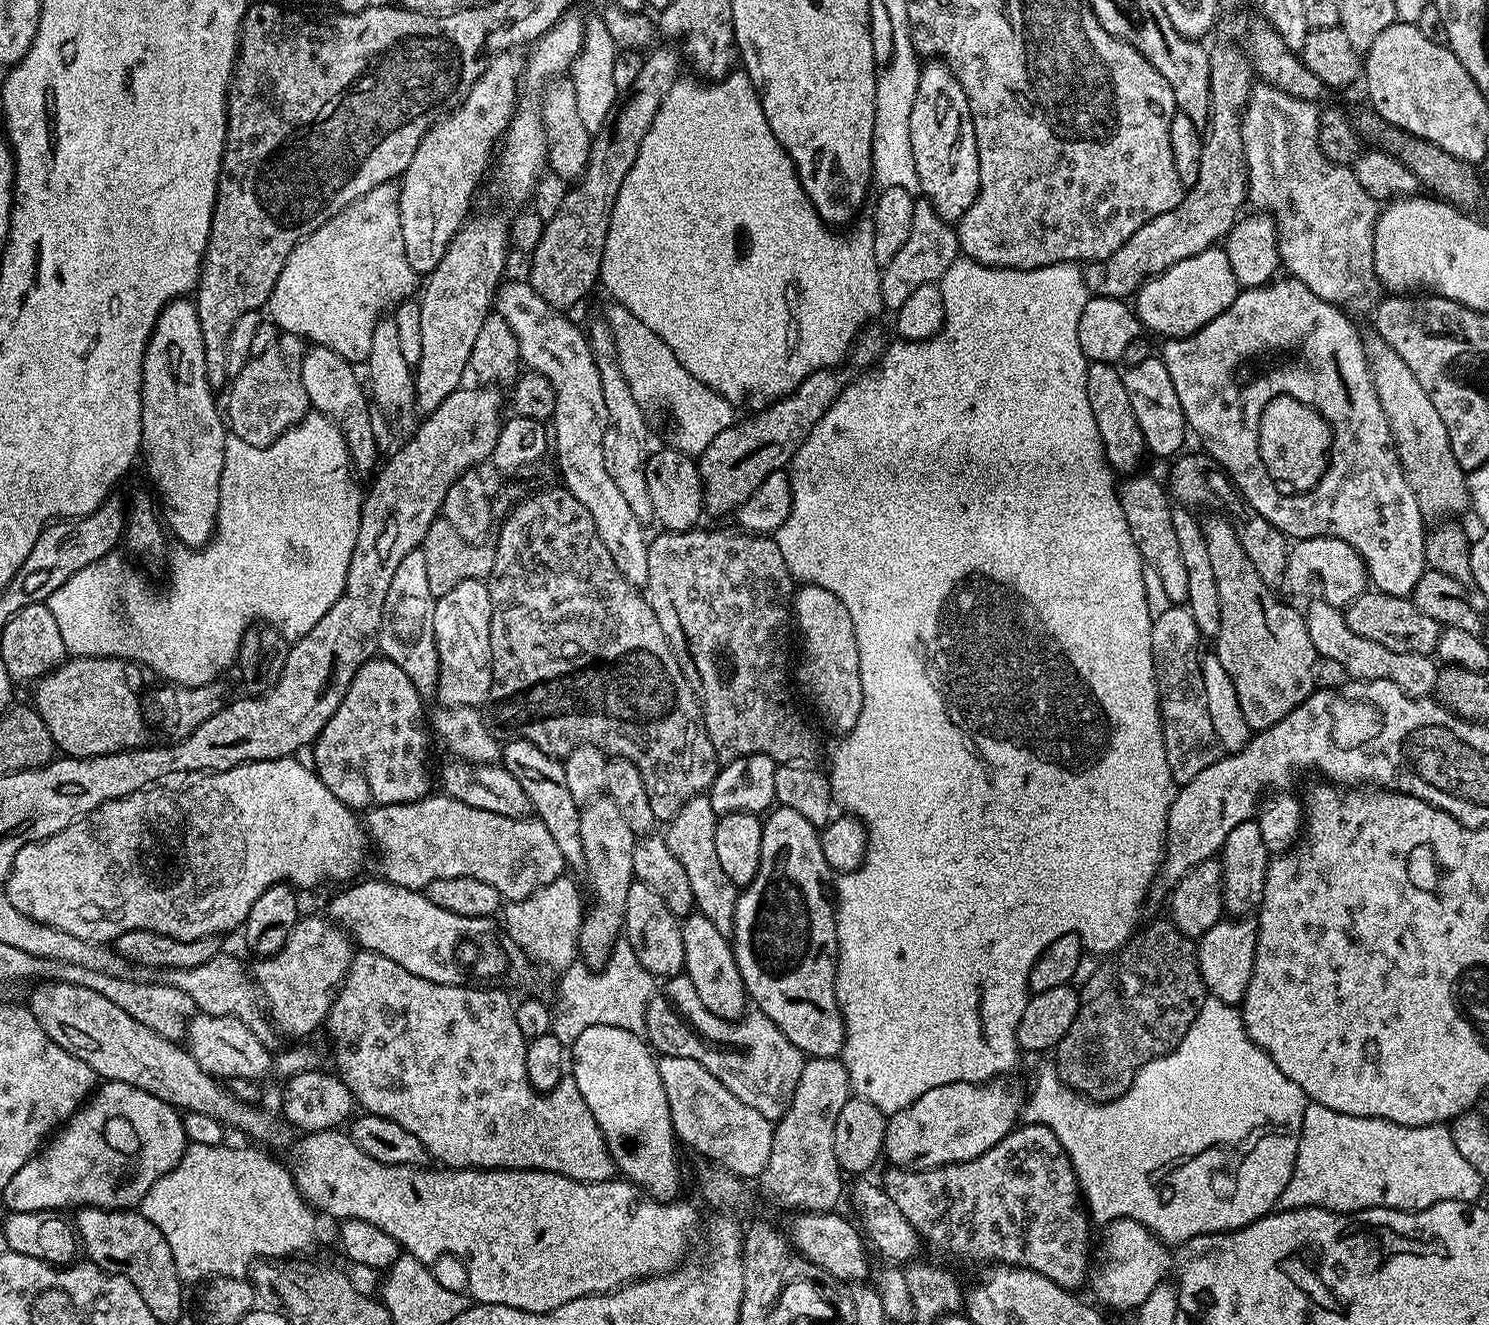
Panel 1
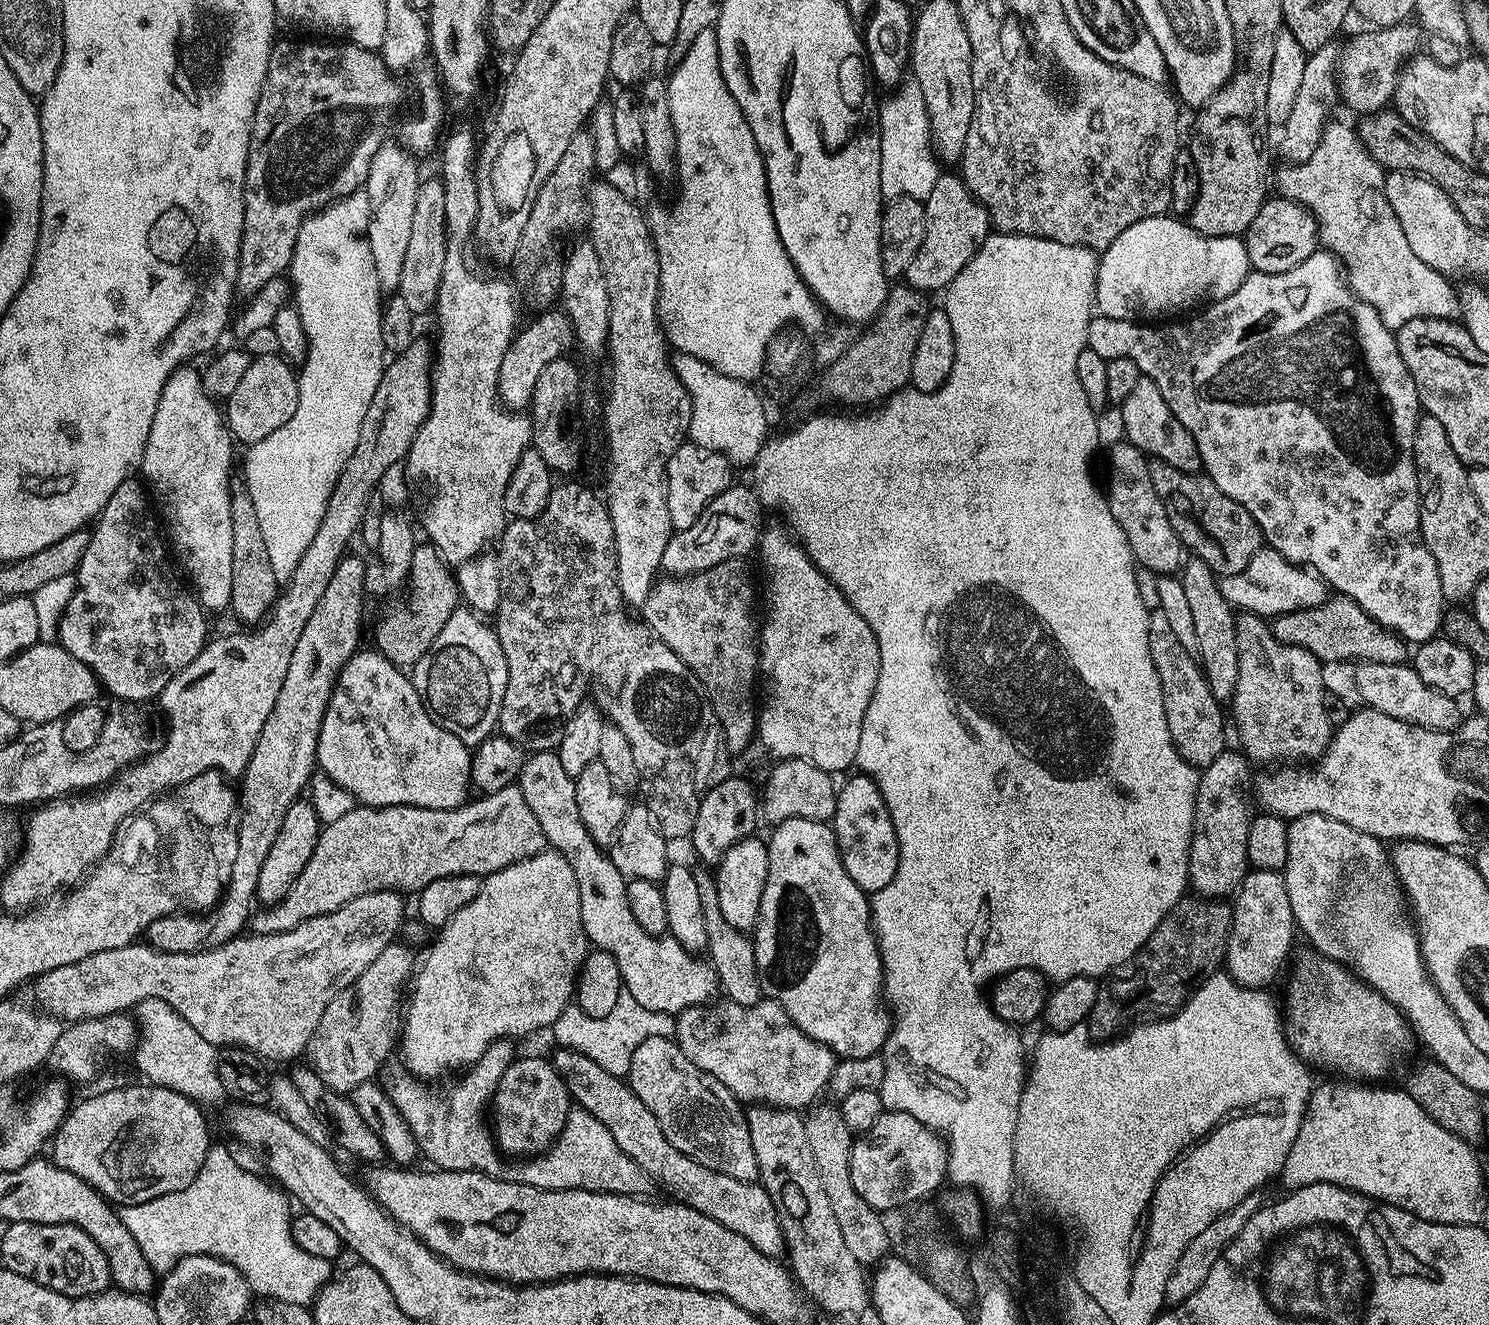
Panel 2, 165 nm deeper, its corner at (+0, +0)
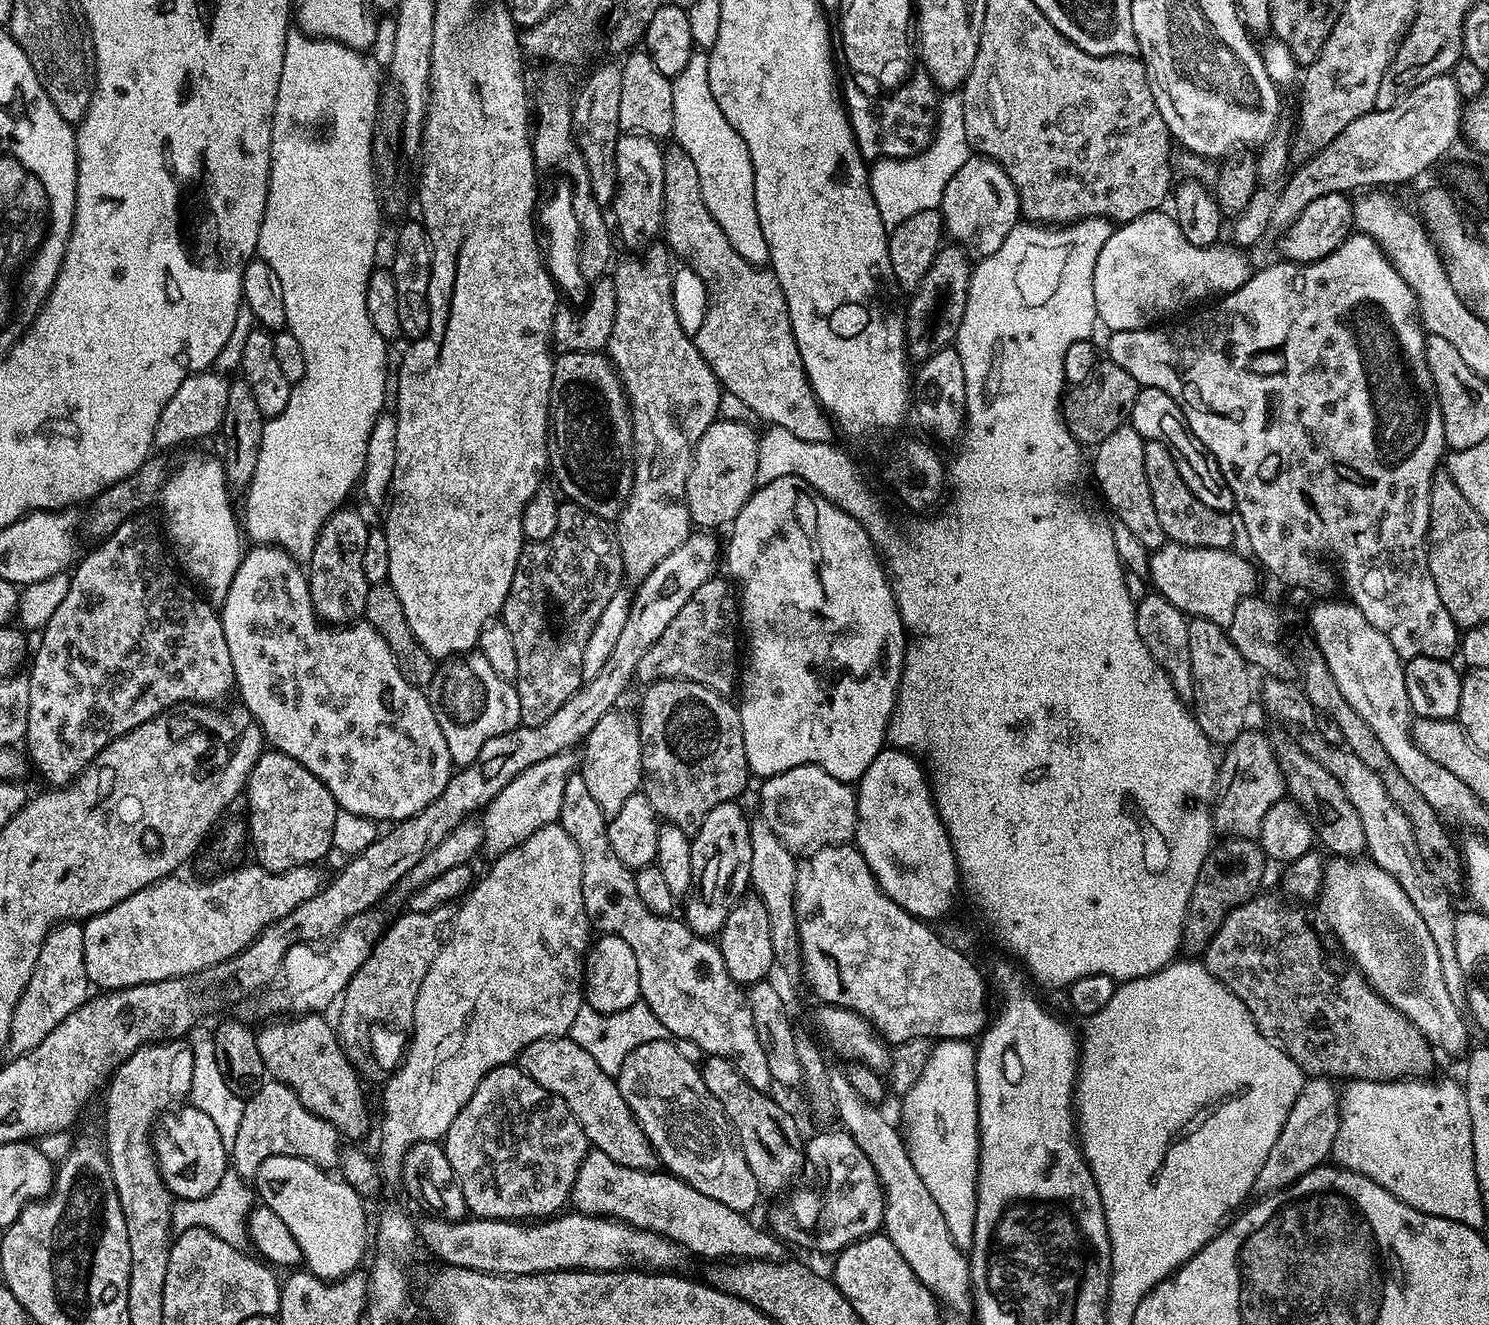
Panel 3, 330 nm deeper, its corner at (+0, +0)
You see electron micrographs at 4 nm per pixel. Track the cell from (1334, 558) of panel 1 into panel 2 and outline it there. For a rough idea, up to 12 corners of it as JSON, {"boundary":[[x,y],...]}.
{"boundary":[[1261,546],[1220,580],[1241,613],[1277,618],[1330,596],[1311,569]]}

